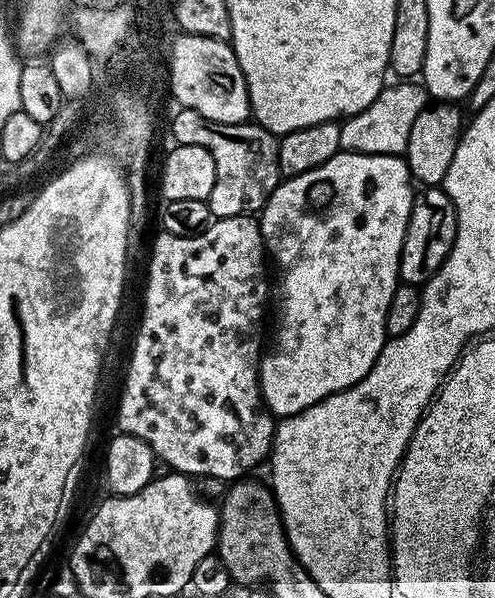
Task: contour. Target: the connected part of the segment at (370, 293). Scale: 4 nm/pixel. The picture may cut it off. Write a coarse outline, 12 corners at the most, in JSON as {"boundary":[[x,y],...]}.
{"boundary":[[339,151],[257,221],[278,266],[280,419],[357,384],[388,340],[415,186]]}

